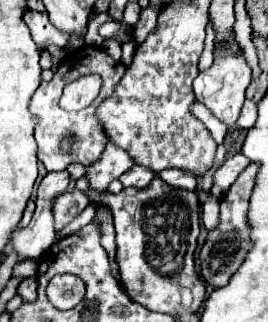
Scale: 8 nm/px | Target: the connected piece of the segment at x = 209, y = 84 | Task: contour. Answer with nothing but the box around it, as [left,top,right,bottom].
[194,45,252,125]

